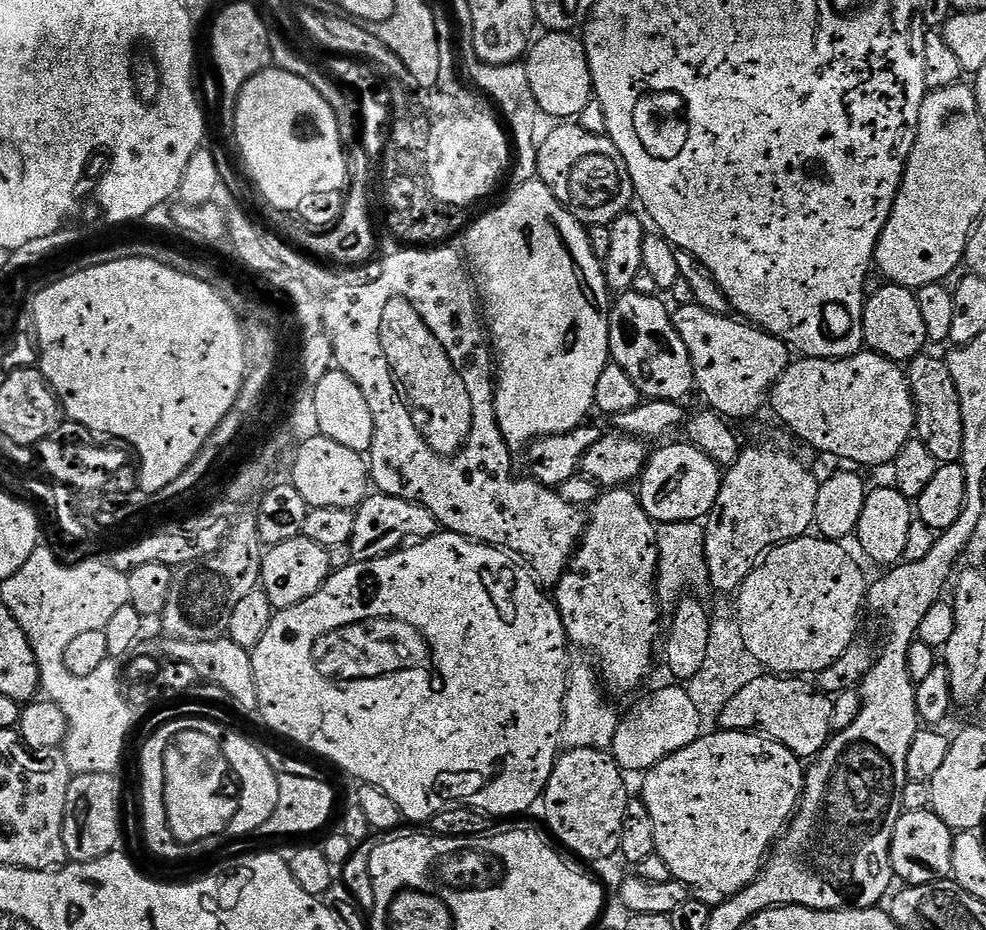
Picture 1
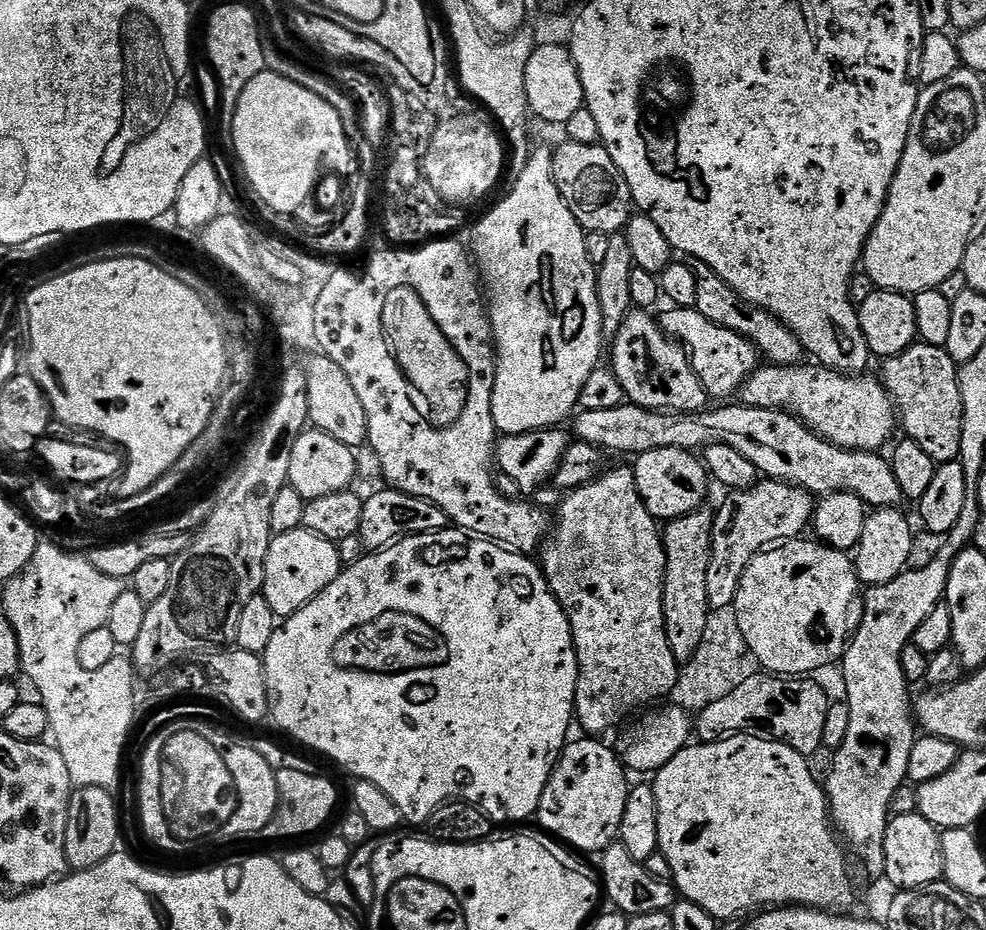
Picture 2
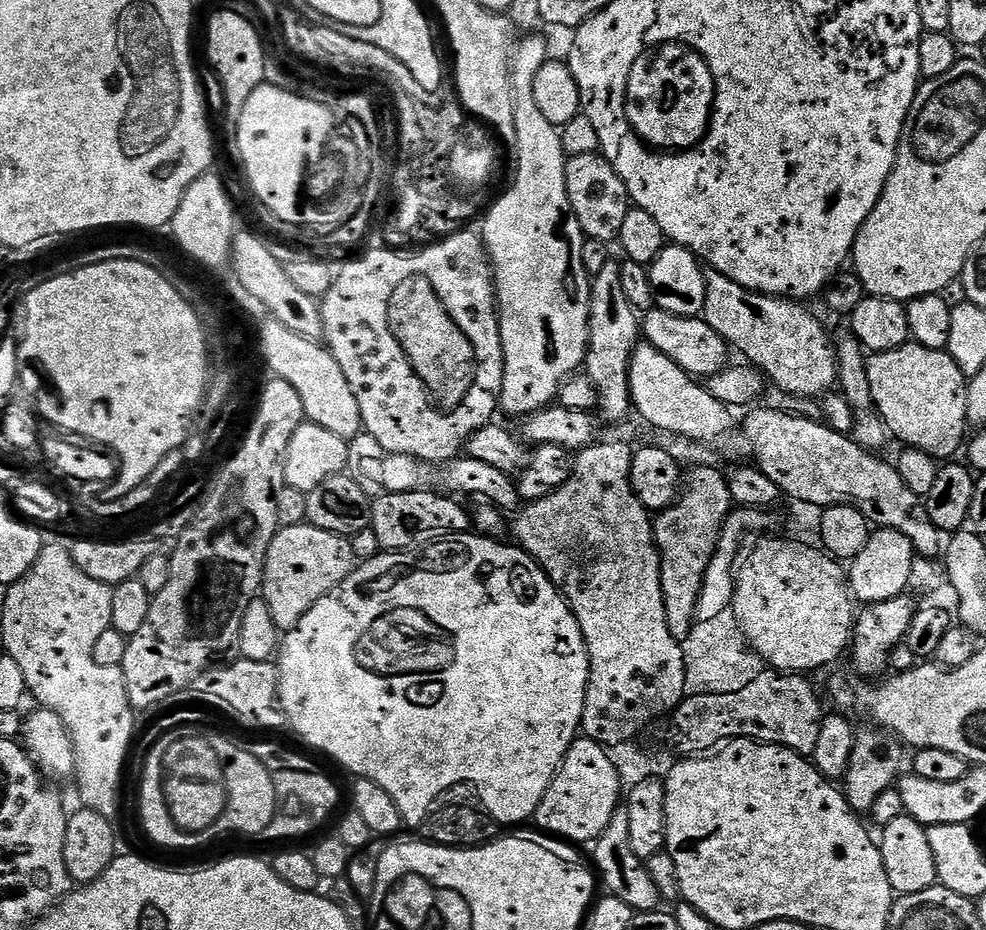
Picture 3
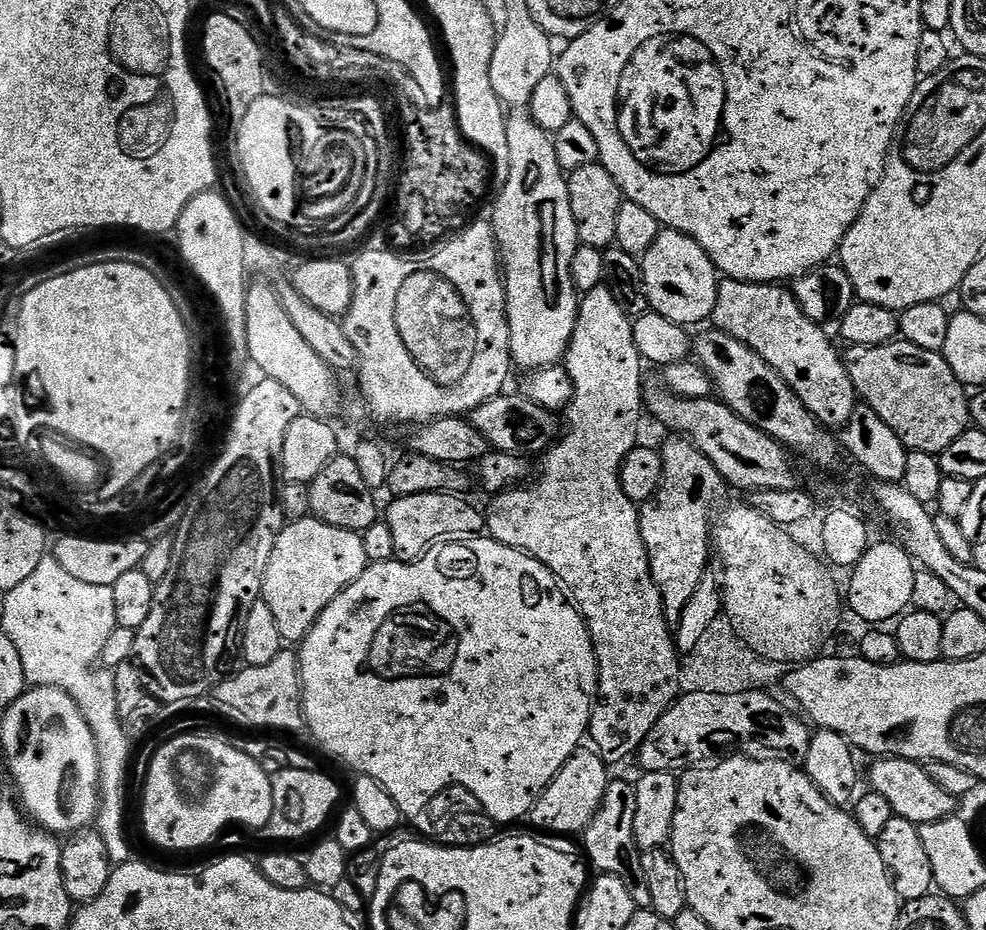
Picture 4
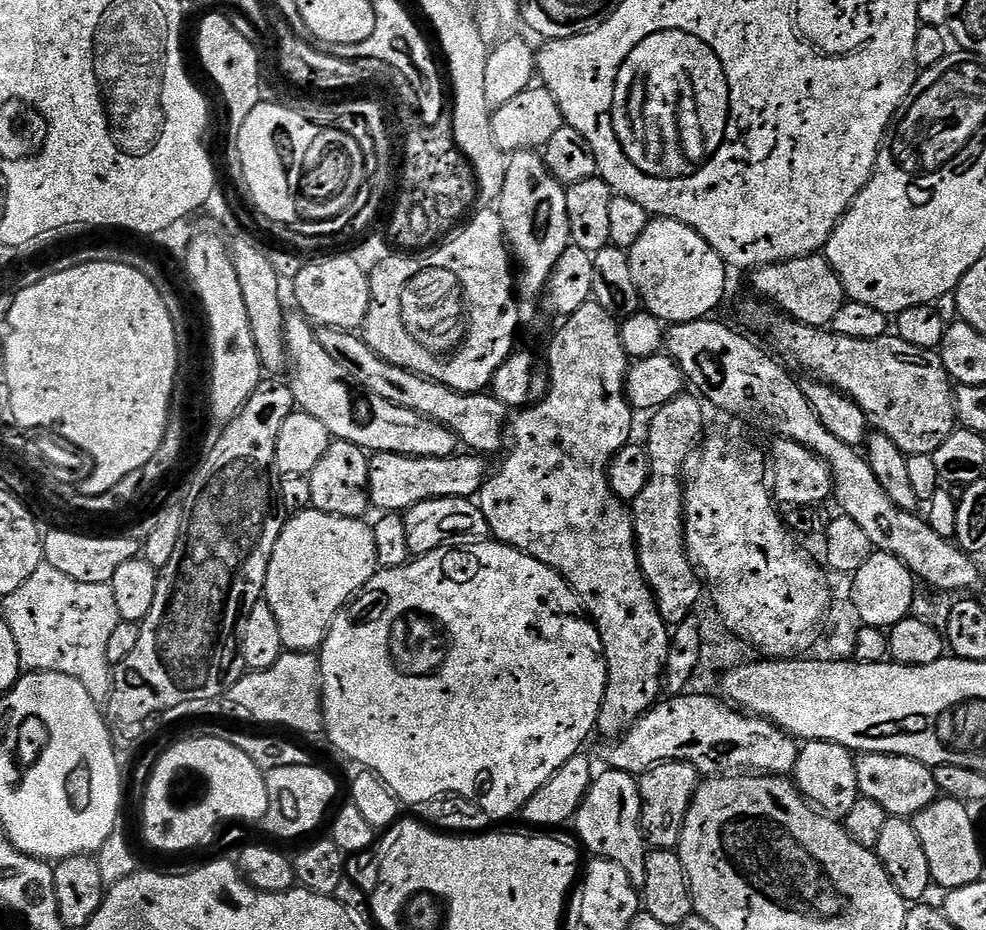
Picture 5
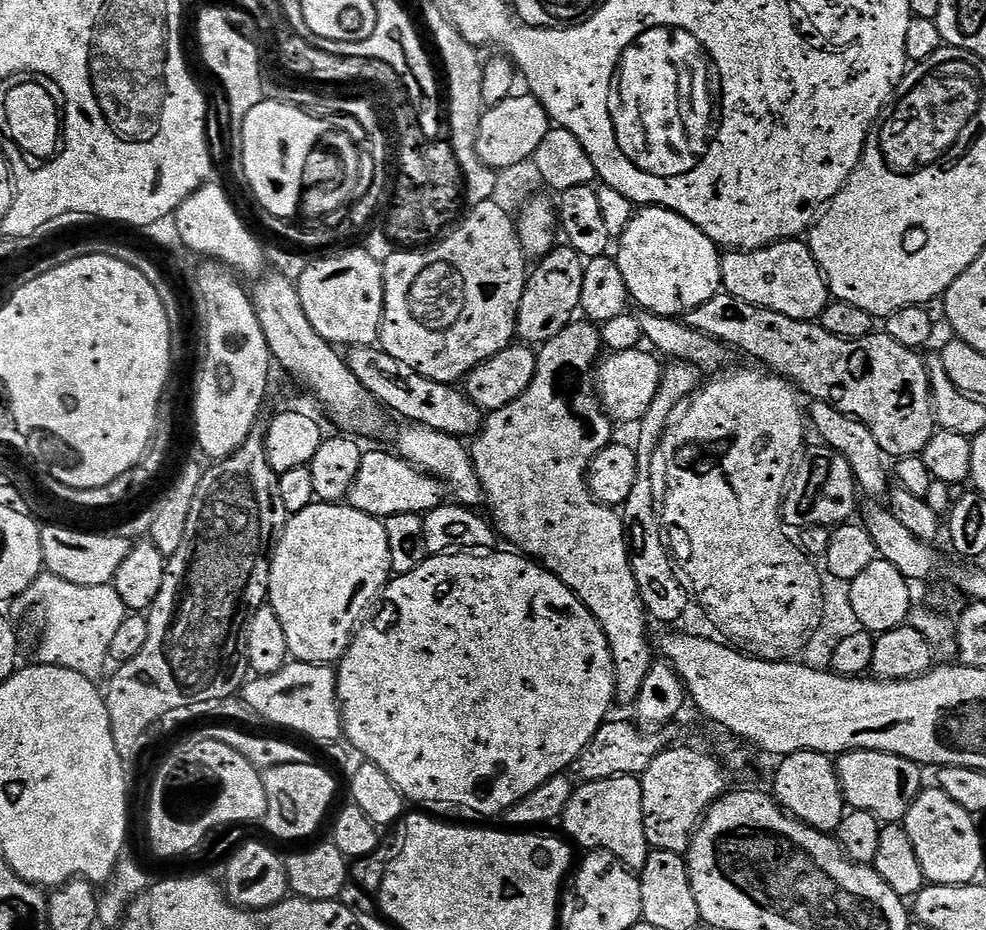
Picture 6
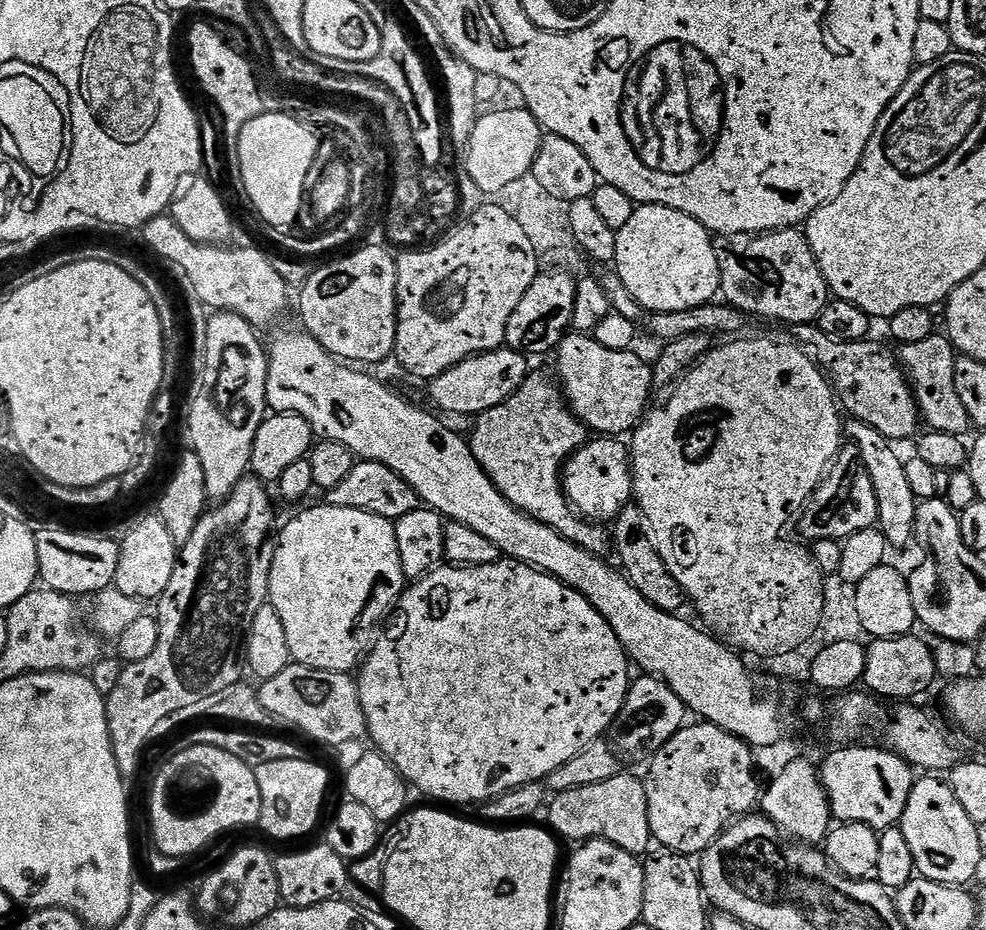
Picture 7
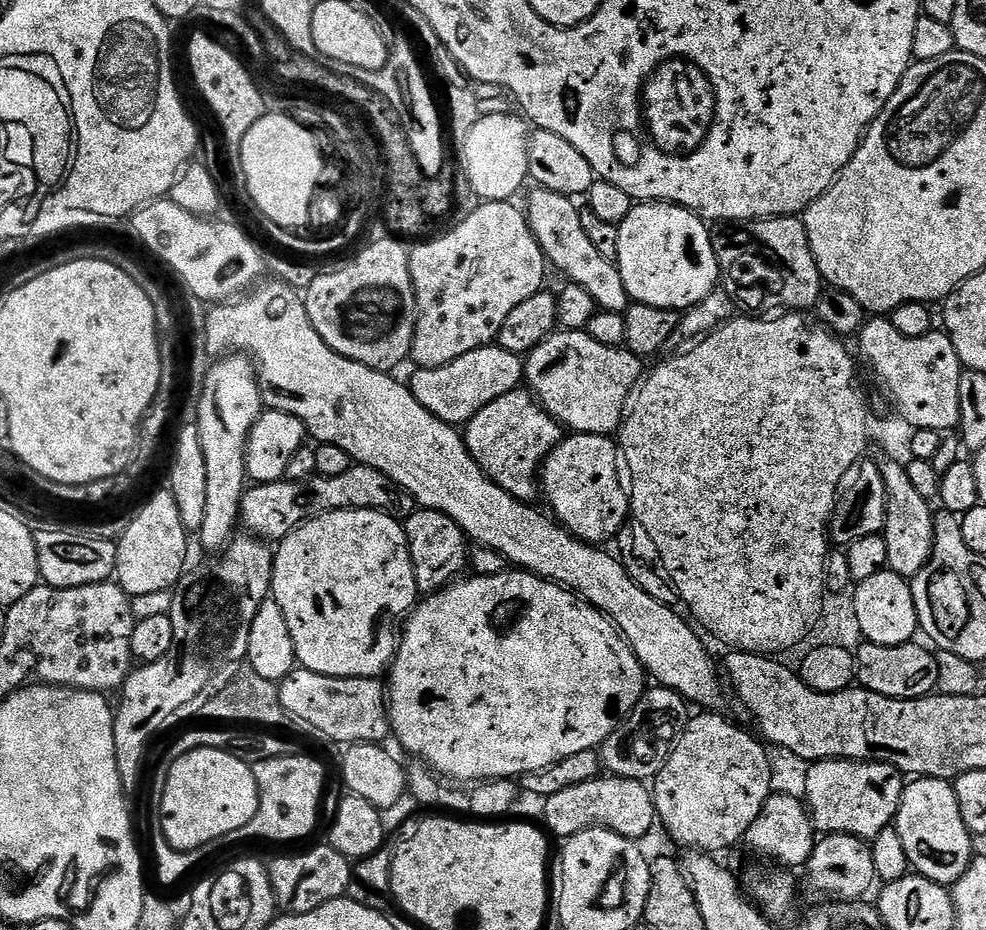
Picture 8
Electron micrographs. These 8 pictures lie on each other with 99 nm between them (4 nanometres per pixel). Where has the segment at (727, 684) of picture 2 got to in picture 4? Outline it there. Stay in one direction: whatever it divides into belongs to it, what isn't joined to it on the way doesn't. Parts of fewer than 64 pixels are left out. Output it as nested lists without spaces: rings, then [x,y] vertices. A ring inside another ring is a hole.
[[[721,614],[710,622],[697,646],[687,653],[680,667],[680,689],[683,693],[740,694],[763,691],[787,679],[793,665],[762,659],[734,630],[727,615]]]

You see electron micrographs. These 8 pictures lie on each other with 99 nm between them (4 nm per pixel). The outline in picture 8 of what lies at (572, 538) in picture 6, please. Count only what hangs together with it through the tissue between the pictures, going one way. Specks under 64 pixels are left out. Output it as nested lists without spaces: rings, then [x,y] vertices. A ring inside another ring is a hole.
[[[517,390],[510,394],[502,394],[502,398],[494,398],[494,402],[490,402],[490,406],[478,410],[476,417],[468,421],[463,437],[474,462],[478,462],[480,469],[499,488],[506,490],[506,494],[510,494],[515,500],[532,502],[535,501],[535,496],[538,496],[538,473],[544,459],[560,445],[562,425],[537,404],[536,397],[531,392]]]

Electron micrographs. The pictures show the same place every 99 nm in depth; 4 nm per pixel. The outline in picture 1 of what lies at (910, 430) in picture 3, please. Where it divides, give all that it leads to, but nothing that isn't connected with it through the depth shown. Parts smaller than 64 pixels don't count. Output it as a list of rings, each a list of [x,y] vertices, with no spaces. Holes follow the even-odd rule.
[[[921,354],[907,365],[908,387],[916,404],[915,435],[934,454],[941,464],[958,464],[962,454],[962,410],[956,389],[952,387],[950,370],[943,359],[935,360],[929,354]]]

